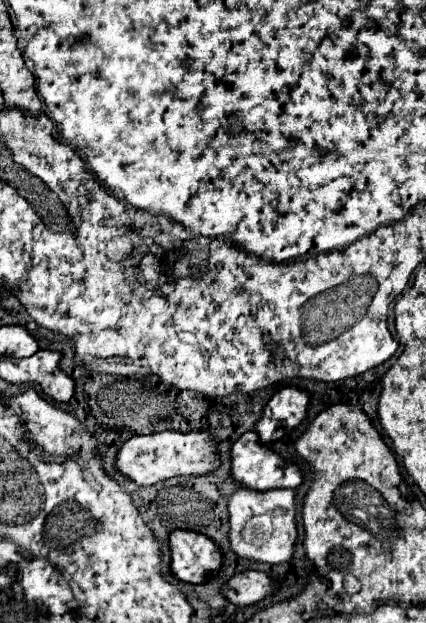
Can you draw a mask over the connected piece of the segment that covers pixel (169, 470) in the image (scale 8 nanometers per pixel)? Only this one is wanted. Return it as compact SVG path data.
M156 432L150 436L132 436L116 452L116 470L138 486L150 486L172 476L202 476L218 468L216 444L208 432Z

